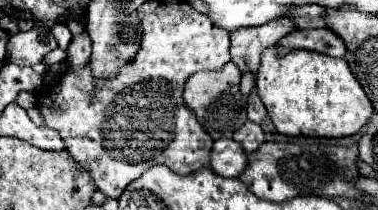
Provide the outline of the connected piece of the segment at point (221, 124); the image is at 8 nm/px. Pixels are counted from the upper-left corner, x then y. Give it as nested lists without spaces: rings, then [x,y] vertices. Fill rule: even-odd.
[[[227,62],[221,70],[195,72],[185,82],[183,102],[185,102],[187,108],[191,108],[191,112],[199,120],[199,124],[207,130],[207,134],[213,140],[231,138],[233,132],[239,130],[247,122],[247,106],[245,106],[241,88],[239,88],[239,80],[241,80],[239,68],[233,62]]]

